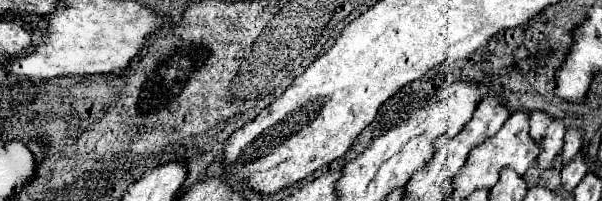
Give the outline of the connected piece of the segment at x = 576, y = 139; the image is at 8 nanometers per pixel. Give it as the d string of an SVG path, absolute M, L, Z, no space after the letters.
M575 128L567 130L567 134L565 134L565 146L563 146L563 152L561 152L561 162L567 164L569 160L573 160L579 154L581 144L583 144L581 132L575 130Z

